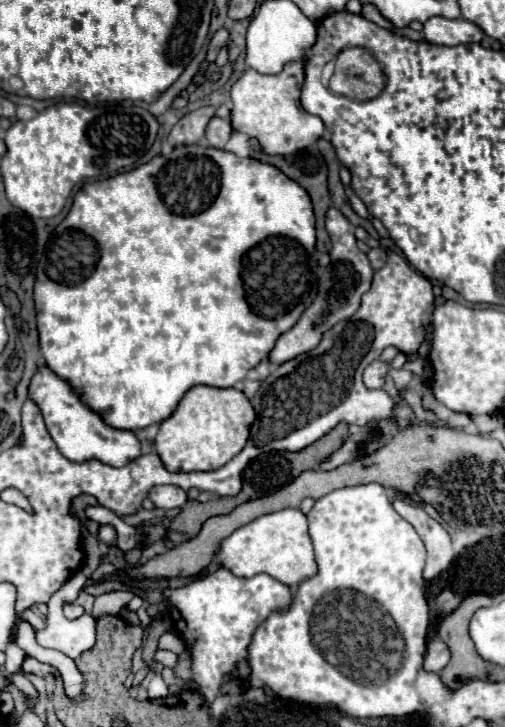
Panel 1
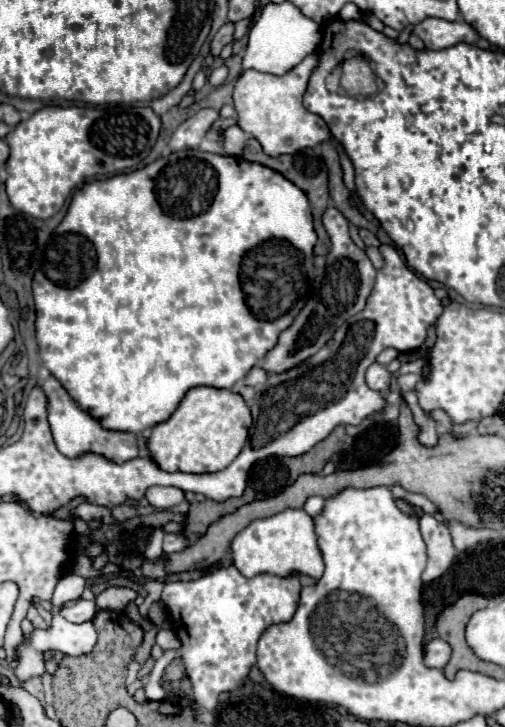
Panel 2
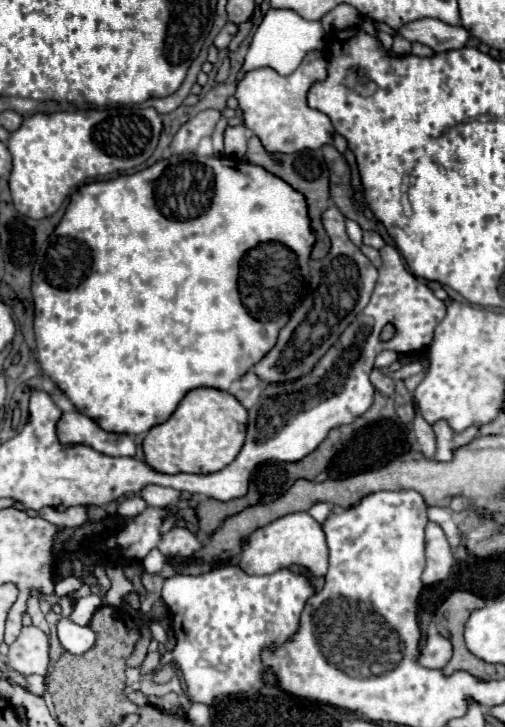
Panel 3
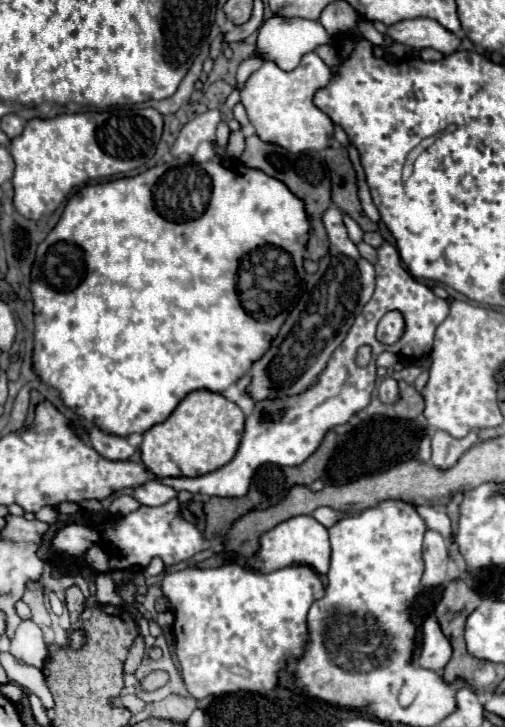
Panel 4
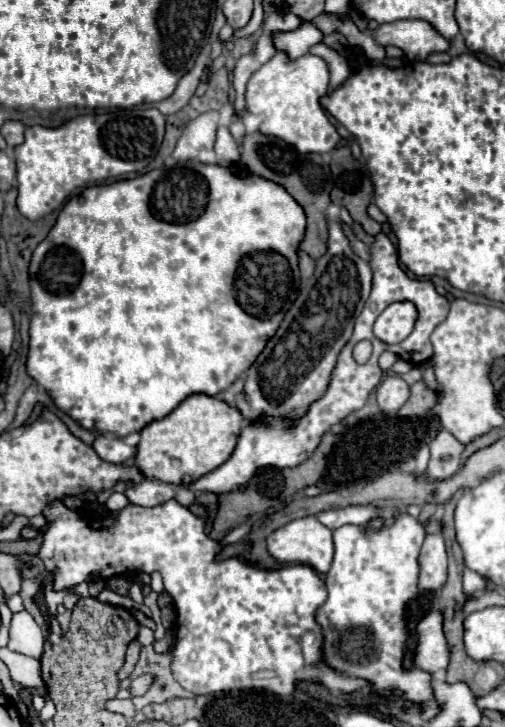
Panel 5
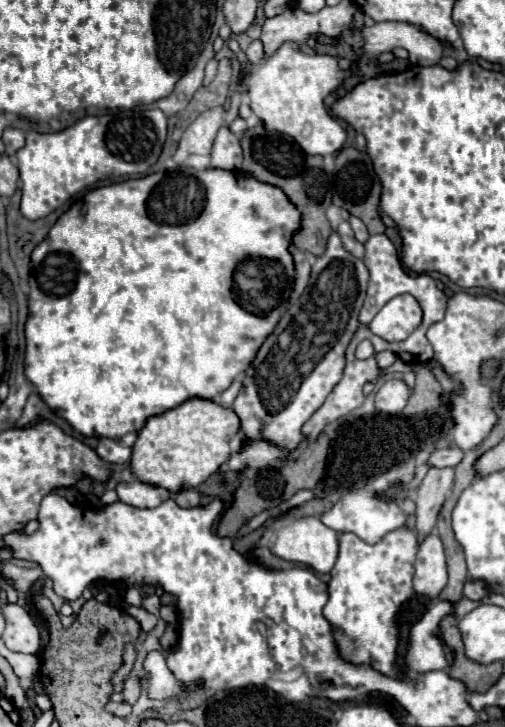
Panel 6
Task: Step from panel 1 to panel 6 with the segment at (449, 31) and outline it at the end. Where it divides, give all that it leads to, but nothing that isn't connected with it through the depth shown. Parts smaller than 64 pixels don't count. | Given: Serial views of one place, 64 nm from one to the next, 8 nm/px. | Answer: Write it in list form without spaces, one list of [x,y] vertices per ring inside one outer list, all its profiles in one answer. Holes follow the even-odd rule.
[[[380,22],[374,26],[364,26],[364,56],[374,60],[382,52],[390,52],[400,46],[410,54],[410,62],[416,66],[432,66],[442,58],[444,46],[438,38],[422,30],[420,26],[408,22]]]

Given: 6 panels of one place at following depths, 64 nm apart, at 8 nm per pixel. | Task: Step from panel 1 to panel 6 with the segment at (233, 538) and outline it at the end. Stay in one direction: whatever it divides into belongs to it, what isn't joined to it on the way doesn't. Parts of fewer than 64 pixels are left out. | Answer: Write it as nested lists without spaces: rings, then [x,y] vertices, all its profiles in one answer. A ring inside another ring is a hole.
[[[306,516],[294,522],[286,522],[284,526],[276,528],[268,540],[268,548],[274,556],[284,558],[288,562],[298,562],[314,568],[316,572],[330,572],[336,562],[338,552],[338,534],[324,526],[316,516]]]

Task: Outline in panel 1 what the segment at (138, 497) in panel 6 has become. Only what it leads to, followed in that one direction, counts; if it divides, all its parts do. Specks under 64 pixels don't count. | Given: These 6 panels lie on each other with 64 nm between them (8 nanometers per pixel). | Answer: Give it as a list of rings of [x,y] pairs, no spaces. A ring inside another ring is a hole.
[[[166,484],[166,486],[152,488],[148,498],[156,504],[156,508],[180,508],[188,502],[188,492],[180,486]]]

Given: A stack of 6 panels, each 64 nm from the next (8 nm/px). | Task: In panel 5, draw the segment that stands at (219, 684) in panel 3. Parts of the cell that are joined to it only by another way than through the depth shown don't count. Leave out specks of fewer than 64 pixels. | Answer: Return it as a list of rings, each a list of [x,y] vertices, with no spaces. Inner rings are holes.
[[[176,500],[154,508],[126,506],[122,512],[110,516],[102,530],[90,528],[76,512],[68,510],[62,502],[52,502],[44,510],[50,528],[44,536],[40,558],[46,568],[54,572],[54,588],[74,590],[80,582],[98,576],[110,578],[124,572],[154,572],[158,570],[164,578],[164,590],[174,598],[176,606],[176,644],[172,650],[172,672],[174,678],[196,696],[228,690],[270,690],[276,694],[292,694],[296,680],[322,682],[334,694],[350,694],[362,686],[364,680],[344,678],[320,660],[322,632],[314,620],[314,610],[326,600],[326,586],[318,578],[316,570],[304,564],[286,566],[278,570],[262,570],[256,566],[242,564],[238,558],[216,562],[216,555],[224,547],[208,538],[204,532],[204,518],[196,518],[188,508]]]

